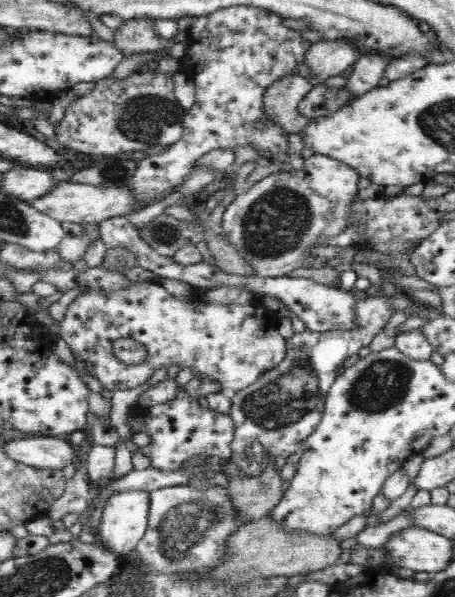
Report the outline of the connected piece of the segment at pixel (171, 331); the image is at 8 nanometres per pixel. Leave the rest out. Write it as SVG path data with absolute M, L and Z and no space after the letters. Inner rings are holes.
M129 282L127 288L123 288L123 290L119 290L119 292L113 292L113 294L103 294L102 292L87 292L85 294L79 294L79 296L77 296L77 298L75 298L75 300L67 307L63 320L59 322L60 329L58 336L68 344L70 352L77 356L77 360L83 362L85 370L87 370L91 376L97 378L104 388L112 391L137 388L137 386L145 383L146 380L152 376L155 370L161 368L161 366L170 367L173 366L173 364L177 364L180 368L192 368L194 376L201 375L201 377L204 377L207 375L207 377L213 379L217 385L221 385L219 393L225 393L230 397L230 395L235 392L243 390L244 388L251 386L254 382L257 382L257 379L262 374L275 369L276 366L279 366L279 363L285 358L287 341L277 332L277 325L279 324L280 318L276 313L271 313L265 306L259 305L257 301L247 304L219 304L218 302L199 302L198 299L195 298L197 298L197 292L195 292L194 296L192 296L189 301L181 301L181 299L177 299L177 297L170 295L163 285L155 282ZM119 338L132 338L133 340L144 344L148 352L146 361L139 364L125 364L119 361L119 358L115 356L112 349L113 342L119 340Z

